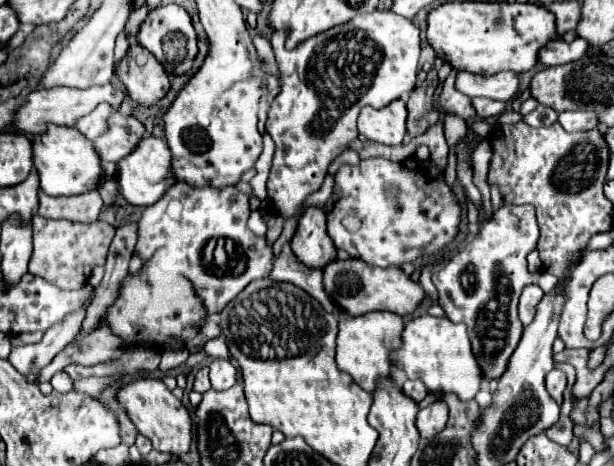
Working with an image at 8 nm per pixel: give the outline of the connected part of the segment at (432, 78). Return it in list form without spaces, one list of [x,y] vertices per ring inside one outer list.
[[[431,68],[431,72],[427,74],[427,80],[425,80],[425,86],[417,86],[407,100],[407,110],[409,110],[407,134],[411,138],[425,134],[425,130],[429,126],[433,126],[439,118],[439,114],[433,110],[433,92],[437,88],[437,82],[439,82],[437,70]]]

